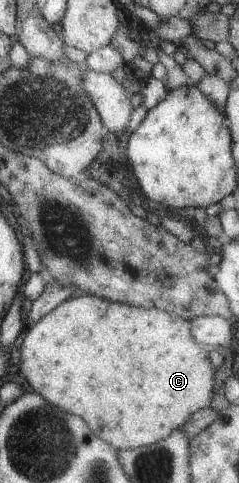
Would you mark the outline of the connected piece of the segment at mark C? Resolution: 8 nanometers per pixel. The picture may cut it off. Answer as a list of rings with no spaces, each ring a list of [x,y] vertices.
[[[83,295],[83,296],[76,296],[62,302],[57,308],[54,308],[52,312],[50,312],[47,316],[44,316],[41,320],[38,320],[36,324],[32,328],[27,328],[28,332],[24,335],[24,342],[22,345],[21,350],[21,362],[20,362],[20,371],[25,376],[28,384],[32,386],[34,392],[36,394],[40,394],[46,402],[50,403],[52,406],[58,407],[60,410],[64,410],[64,412],[68,414],[78,414],[78,416],[82,416],[82,420],[84,422],[88,422],[88,426],[90,426],[89,430],[94,430],[96,434],[98,434],[98,438],[102,438],[104,442],[107,444],[112,444],[114,448],[126,448],[126,449],[134,449],[136,447],[148,446],[152,445],[160,440],[165,440],[174,432],[174,430],[182,429],[182,426],[188,422],[188,420],[198,411],[201,409],[209,408],[212,402],[214,394],[214,388],[216,388],[216,382],[214,380],[214,376],[217,370],[210,364],[209,360],[209,352],[210,349],[202,346],[202,344],[198,344],[198,342],[194,342],[194,338],[192,338],[192,334],[190,333],[190,321],[186,321],[185,319],[173,316],[168,314],[168,312],[150,308],[150,309],[142,309],[142,308],[134,308],[132,306],[128,306],[126,304],[118,304],[118,302],[108,302],[105,299],[99,299],[98,297],[94,297],[93,295]]]

